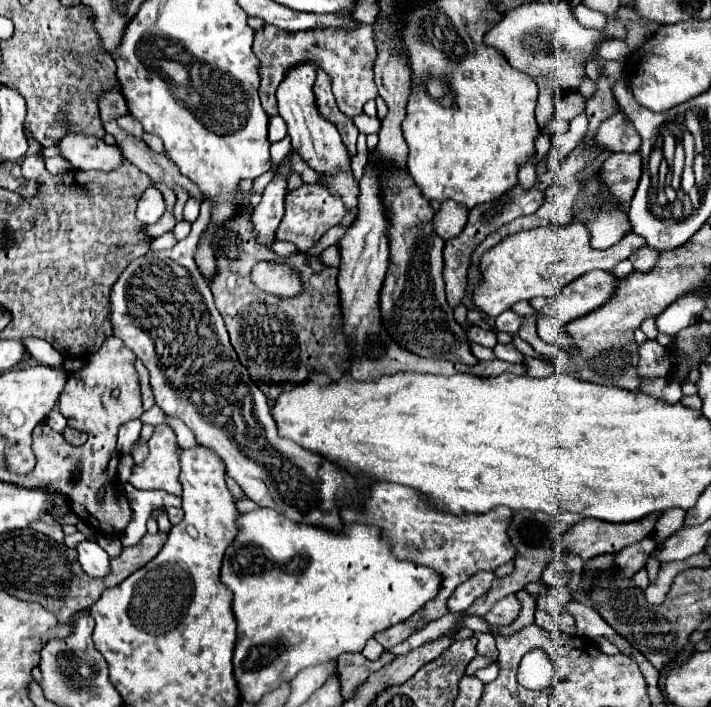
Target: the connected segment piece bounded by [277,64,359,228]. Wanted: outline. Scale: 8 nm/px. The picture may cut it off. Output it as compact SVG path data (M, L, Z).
M303 64L299 68L291 68L285 76L285 80L281 82L279 90L277 90L277 102L279 102L279 116L285 120L289 136L291 136L291 144L293 150L297 150L297 154L309 164L309 168L313 168L317 174L323 176L323 186L333 194L339 196L347 208L343 220L339 222L339 226L349 228L359 212L359 204L357 204L357 196L359 196L359 182L355 180L353 172L351 172L351 156L347 152L347 148L341 142L339 132L335 130L335 126L331 122L327 122L315 106L315 98L313 98L313 82L315 82L315 64Z

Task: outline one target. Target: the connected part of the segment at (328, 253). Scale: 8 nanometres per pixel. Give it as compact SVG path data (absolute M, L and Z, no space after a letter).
M329 246L327 250L323 250L321 254L319 254L319 258L323 260L323 264L327 264L327 266L339 266L339 248L337 246Z

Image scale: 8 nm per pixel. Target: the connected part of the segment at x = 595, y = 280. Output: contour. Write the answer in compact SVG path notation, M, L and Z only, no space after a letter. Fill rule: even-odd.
M587 272L579 280L567 284L567 288L551 300L547 310L555 310L553 318L557 320L557 326L563 328L571 320L605 304L615 292L615 282L617 278L609 272Z

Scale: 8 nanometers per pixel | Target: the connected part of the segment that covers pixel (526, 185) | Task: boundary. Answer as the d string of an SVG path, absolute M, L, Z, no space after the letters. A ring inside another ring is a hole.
M527 162L525 166L521 166L521 172L519 172L519 184L521 184L521 188L523 190L531 190L533 184L535 184L535 180L537 180L537 172L535 172L533 164Z

